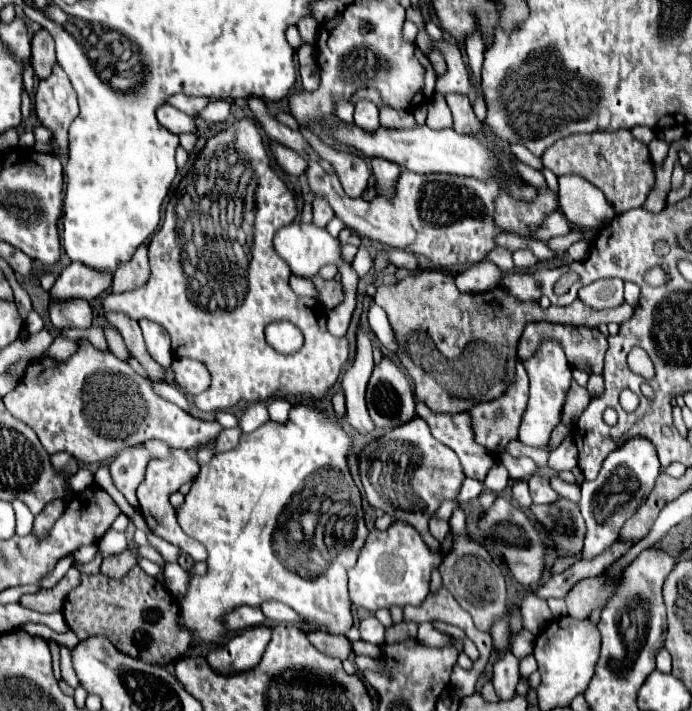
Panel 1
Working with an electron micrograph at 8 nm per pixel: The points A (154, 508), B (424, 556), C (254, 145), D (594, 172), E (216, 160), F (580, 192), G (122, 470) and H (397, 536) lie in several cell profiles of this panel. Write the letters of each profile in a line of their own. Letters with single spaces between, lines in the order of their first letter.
A
B H
C E
D
F
G

